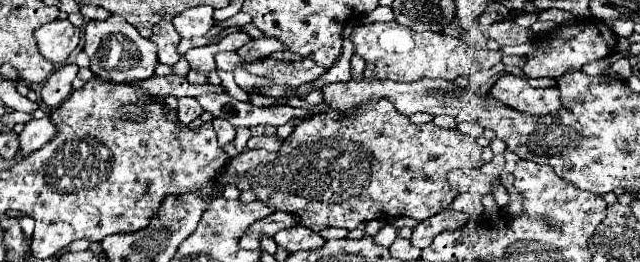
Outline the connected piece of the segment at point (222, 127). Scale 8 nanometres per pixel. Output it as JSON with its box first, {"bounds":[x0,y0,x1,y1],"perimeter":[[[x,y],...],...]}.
{"bounds":[213,118,235,146],"perimeter":[[[215,118],[215,120],[213,120],[213,128],[215,128],[215,132],[217,132],[217,140],[219,140],[221,146],[233,142],[233,138],[235,138],[235,128],[233,128],[229,122],[223,122],[223,120]]]}

